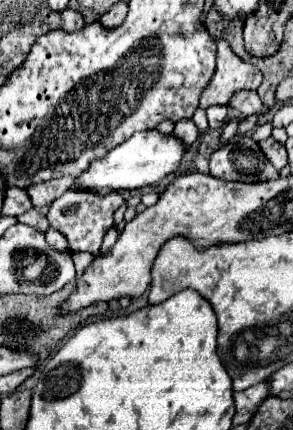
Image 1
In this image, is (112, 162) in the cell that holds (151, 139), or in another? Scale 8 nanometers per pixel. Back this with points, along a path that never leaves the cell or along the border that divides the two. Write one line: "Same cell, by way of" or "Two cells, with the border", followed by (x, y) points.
Same cell, by way of (151, 141)

